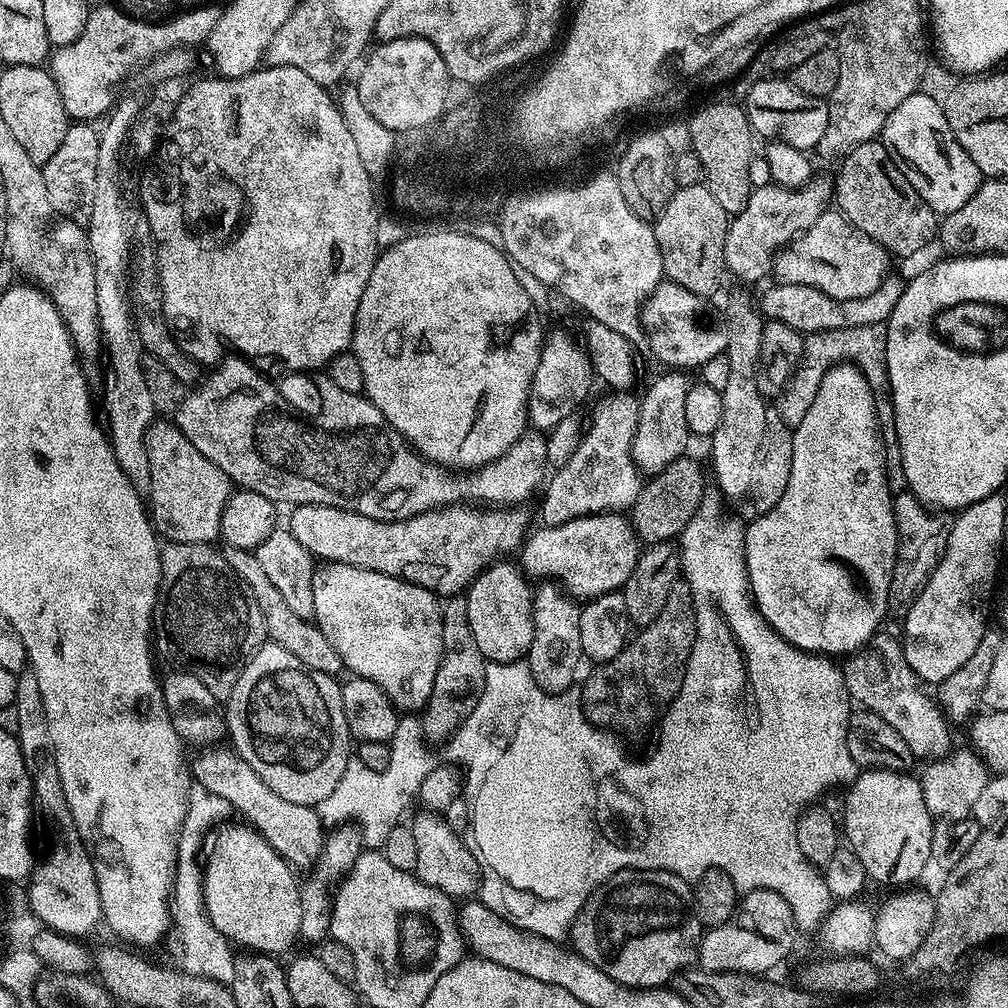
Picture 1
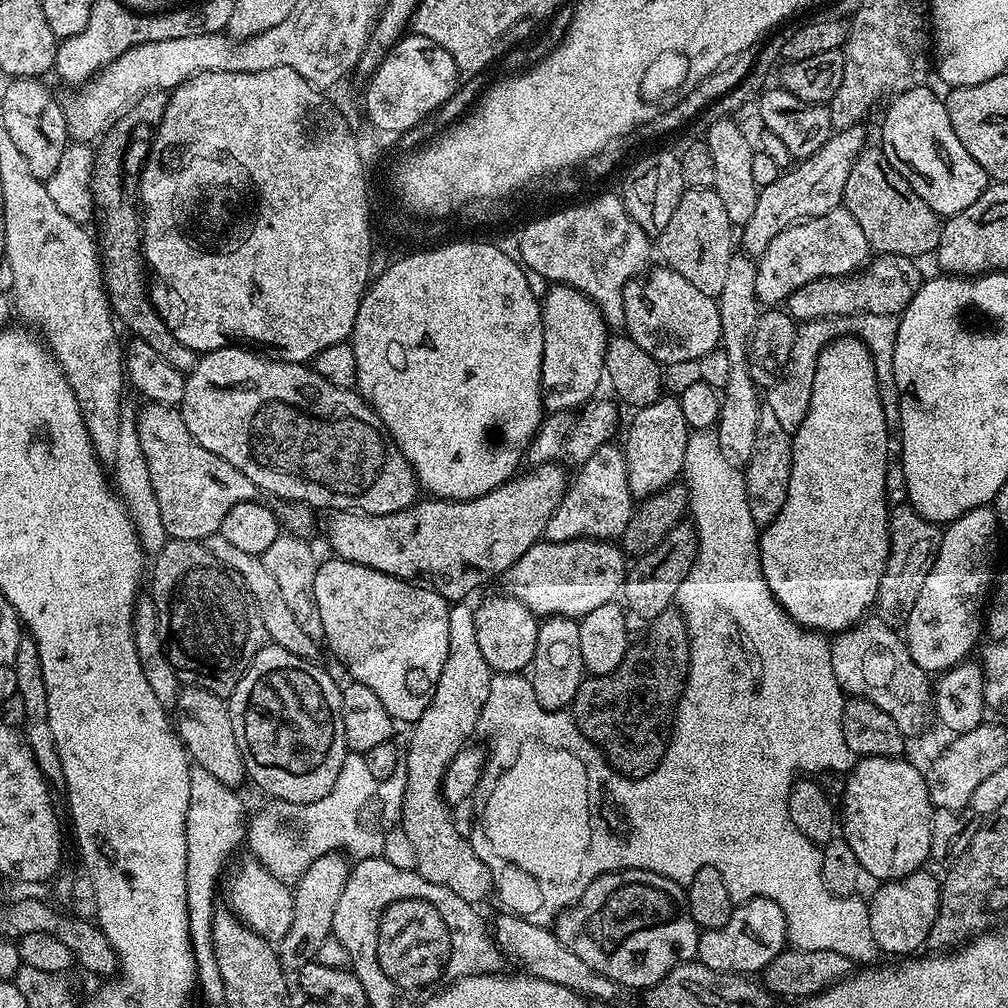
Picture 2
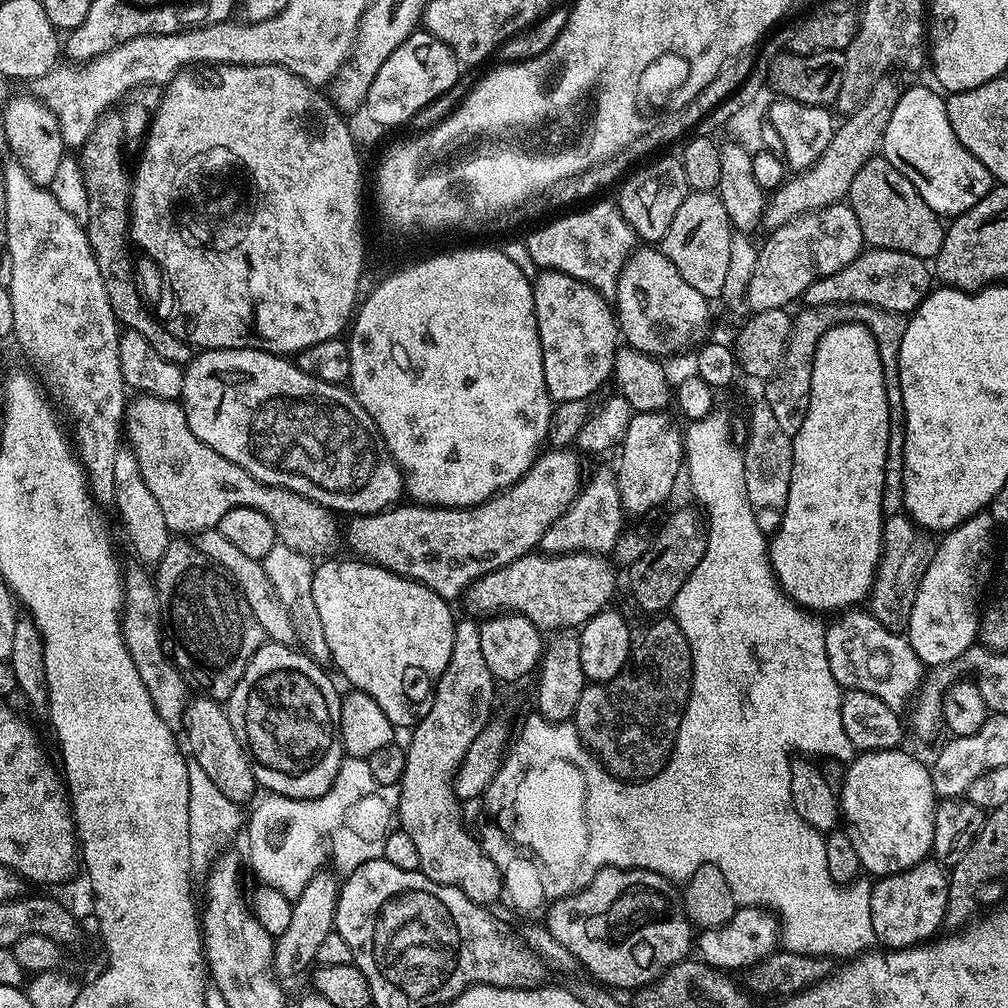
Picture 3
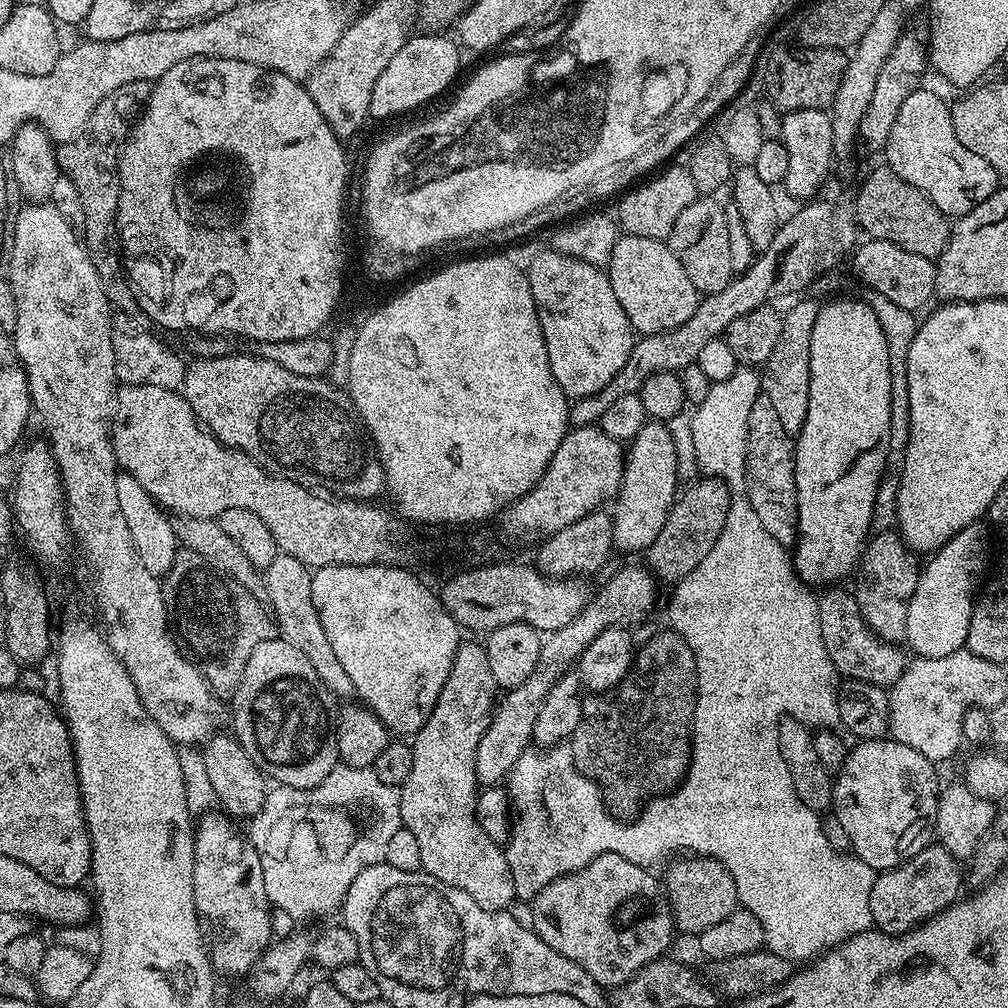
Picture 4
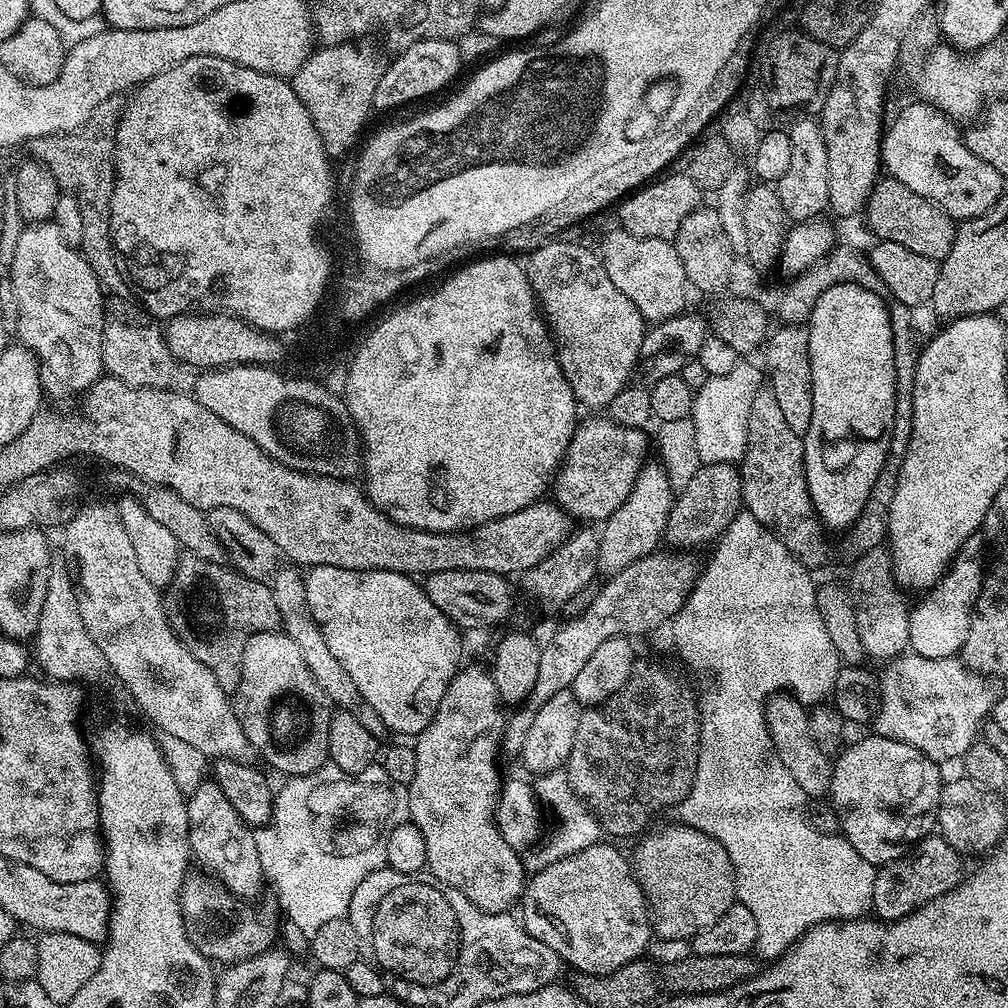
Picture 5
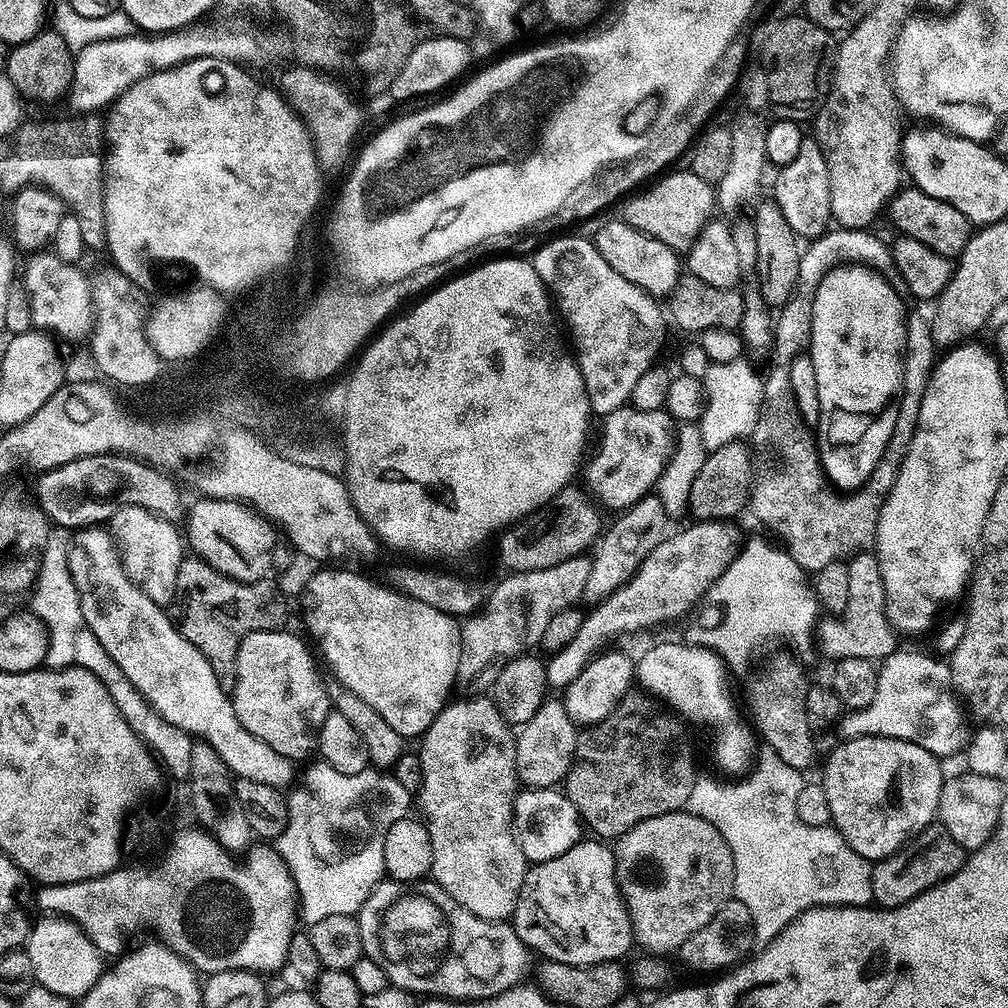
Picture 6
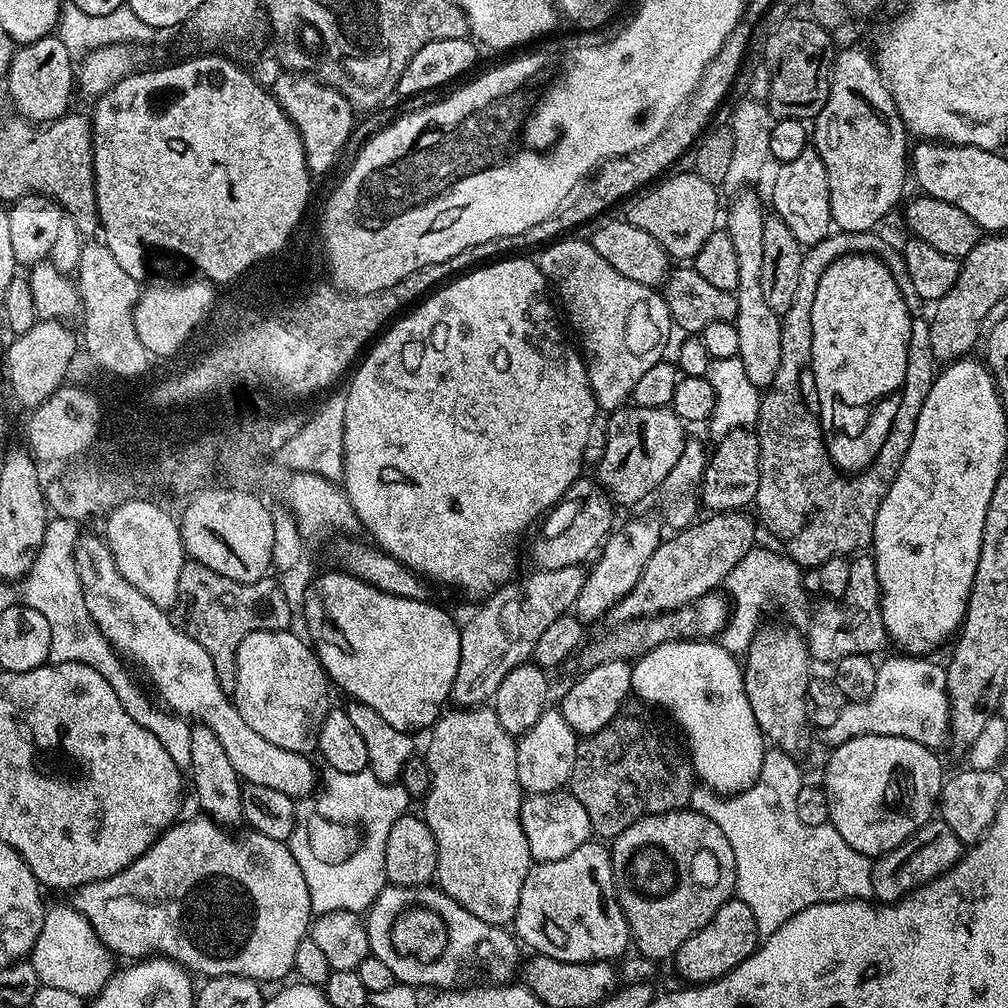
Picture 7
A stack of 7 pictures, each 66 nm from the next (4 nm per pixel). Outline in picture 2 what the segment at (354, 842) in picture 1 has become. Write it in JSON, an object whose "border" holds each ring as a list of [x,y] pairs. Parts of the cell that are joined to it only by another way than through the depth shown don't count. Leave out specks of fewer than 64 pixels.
{"border":[[[327,852],[312,862],[294,885],[292,901],[294,902],[294,922],[290,930],[278,941],[280,965],[285,970],[299,970],[302,966],[313,963],[322,942],[332,935],[334,910],[338,910],[338,898],[348,881],[350,860],[340,852]]]}

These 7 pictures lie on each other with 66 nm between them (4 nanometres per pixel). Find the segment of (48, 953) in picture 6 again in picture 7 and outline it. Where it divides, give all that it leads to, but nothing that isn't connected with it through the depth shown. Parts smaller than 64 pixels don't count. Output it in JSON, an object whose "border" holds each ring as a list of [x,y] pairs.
{"border":[[[71,906],[52,907],[45,913],[42,930],[28,960],[34,966],[41,985],[63,988],[85,998],[96,995],[114,974],[109,947],[100,939],[93,926]]]}

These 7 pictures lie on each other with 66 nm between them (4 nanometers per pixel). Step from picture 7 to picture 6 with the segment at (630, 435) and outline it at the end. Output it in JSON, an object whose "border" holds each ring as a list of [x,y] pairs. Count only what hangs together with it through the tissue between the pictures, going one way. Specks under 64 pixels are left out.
{"border":[[[631,406],[607,413],[603,420],[600,445],[592,461],[583,465],[582,476],[584,472],[587,491],[597,505],[605,504],[608,508],[623,510],[649,495],[659,485],[660,475],[664,473],[674,447],[674,428],[667,411],[642,412]]]}

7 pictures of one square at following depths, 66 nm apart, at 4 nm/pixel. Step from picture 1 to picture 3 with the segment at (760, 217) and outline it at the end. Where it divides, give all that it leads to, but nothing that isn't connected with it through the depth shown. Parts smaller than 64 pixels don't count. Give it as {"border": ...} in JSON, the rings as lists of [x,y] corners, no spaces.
{"border":[[[892,74],[880,75],[874,82],[868,96],[853,109],[844,125],[837,127],[830,138],[830,146],[814,162],[814,166],[805,172],[797,173],[785,179],[782,185],[767,197],[764,205],[765,229],[771,230],[782,227],[795,216],[804,212],[813,212],[831,204],[839,204],[845,199],[850,190],[850,182],[854,182],[854,174],[866,166],[866,162],[881,151],[886,126],[890,123],[890,114],[894,114],[894,106],[898,106],[898,98],[902,91],[902,84],[892,77]]]}

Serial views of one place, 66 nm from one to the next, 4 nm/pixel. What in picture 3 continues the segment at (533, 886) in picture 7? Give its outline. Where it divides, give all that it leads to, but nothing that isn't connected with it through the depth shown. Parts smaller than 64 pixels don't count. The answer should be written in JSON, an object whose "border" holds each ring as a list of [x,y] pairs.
{"border":[[[601,868],[596,877],[576,892],[561,896],[547,905],[546,927],[552,937],[567,950],[569,957],[585,968],[591,979],[612,990],[635,990],[651,984],[664,969],[679,960],[689,959],[694,948],[694,925],[684,911],[679,891],[672,892],[673,881],[645,868]]]}

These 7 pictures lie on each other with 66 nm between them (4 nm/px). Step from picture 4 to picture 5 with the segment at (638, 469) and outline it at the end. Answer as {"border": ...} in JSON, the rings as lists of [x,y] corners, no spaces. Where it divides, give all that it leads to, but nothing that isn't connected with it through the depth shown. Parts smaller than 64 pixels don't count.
{"border":[[[645,463],[644,469],[640,471],[634,486],[630,490],[630,498],[626,498],[626,502],[622,502],[622,506],[618,506],[618,510],[614,510],[614,514],[610,514],[610,518],[603,521],[601,528],[604,529],[599,529],[600,549],[598,550],[598,566],[600,567],[600,572],[605,577],[618,574],[622,570],[626,570],[626,566],[630,566],[630,562],[638,562],[638,558],[648,556],[652,552],[657,551],[665,539],[667,519],[670,518],[674,501],[674,489],[663,463],[652,463]]]}

